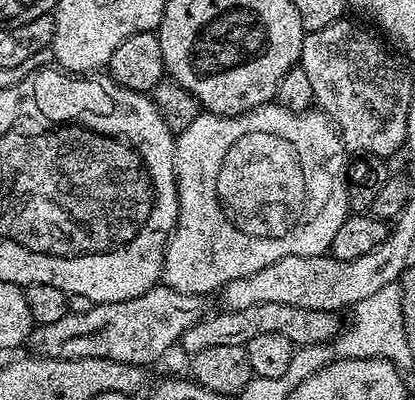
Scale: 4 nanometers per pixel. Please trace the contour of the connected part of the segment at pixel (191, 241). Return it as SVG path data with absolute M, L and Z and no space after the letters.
M270 102L238 116L217 116L214 112L205 112L197 116L195 122L191 122L191 126L187 126L187 130L176 133L173 145L179 210L177 211L177 224L169 236L169 243L165 246L163 269L165 285L168 288L179 290L183 294L208 297L209 292L216 293L224 288L227 282L235 282L235 278L247 278L251 274L263 270L263 266L271 266L271 262L279 262L279 258L326 255L339 226L343 226L345 219L351 215L345 156L347 157L347 149L345 143L341 141L341 133L337 131L332 120L320 110L292 112L282 108L276 102Z

